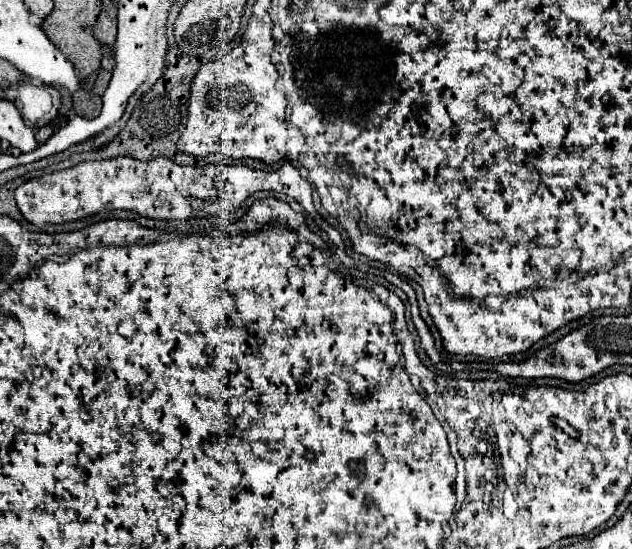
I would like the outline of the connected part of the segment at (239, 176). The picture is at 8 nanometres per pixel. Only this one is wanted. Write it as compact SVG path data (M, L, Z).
M132 157L84 161L72 169L48 173L38 179L26 181L16 189L16 203L24 219L36 227L72 223L98 211L110 209L128 209L142 217L160 221L184 221L192 217L204 217L210 213L232 213L240 209L242 203L256 191L274 191L290 195L310 215L316 215L310 183L290 163L284 163L278 171L268 173L260 169L240 165L234 167L222 163L206 165L204 169L180 167L164 157L152 159L148 163L136 161Z

